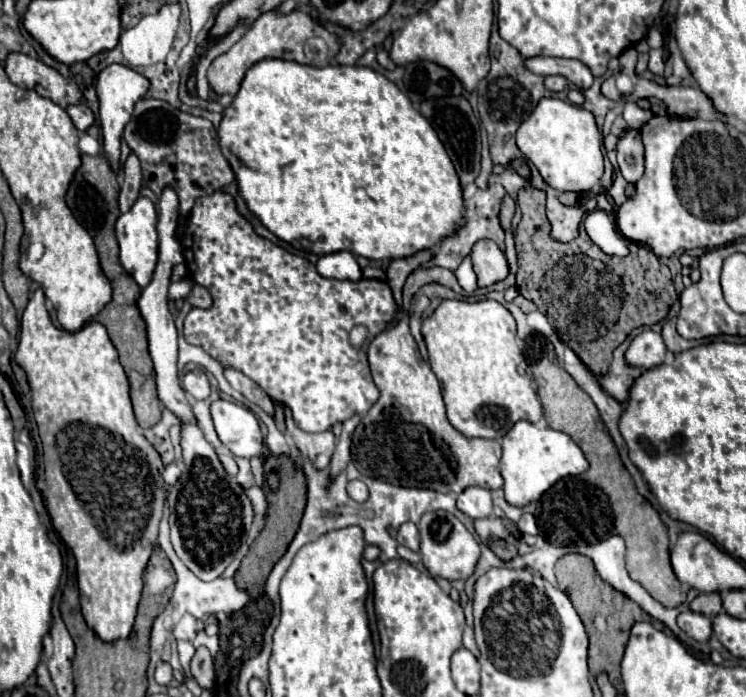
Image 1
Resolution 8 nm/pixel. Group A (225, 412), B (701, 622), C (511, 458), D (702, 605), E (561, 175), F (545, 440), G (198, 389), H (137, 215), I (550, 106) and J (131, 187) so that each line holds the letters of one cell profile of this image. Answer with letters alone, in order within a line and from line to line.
A
B
C F
D
E I
G
H
J

